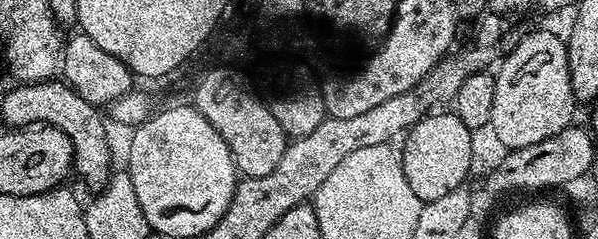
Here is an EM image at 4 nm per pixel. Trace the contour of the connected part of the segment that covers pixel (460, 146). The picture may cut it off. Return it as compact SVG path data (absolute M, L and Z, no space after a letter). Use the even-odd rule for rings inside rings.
M435 112L421 118L413 128L406 131L401 139L400 153L404 176L408 176L408 184L412 192L422 203L440 200L442 196L460 189L471 177L472 136L464 120L460 120L453 112Z

